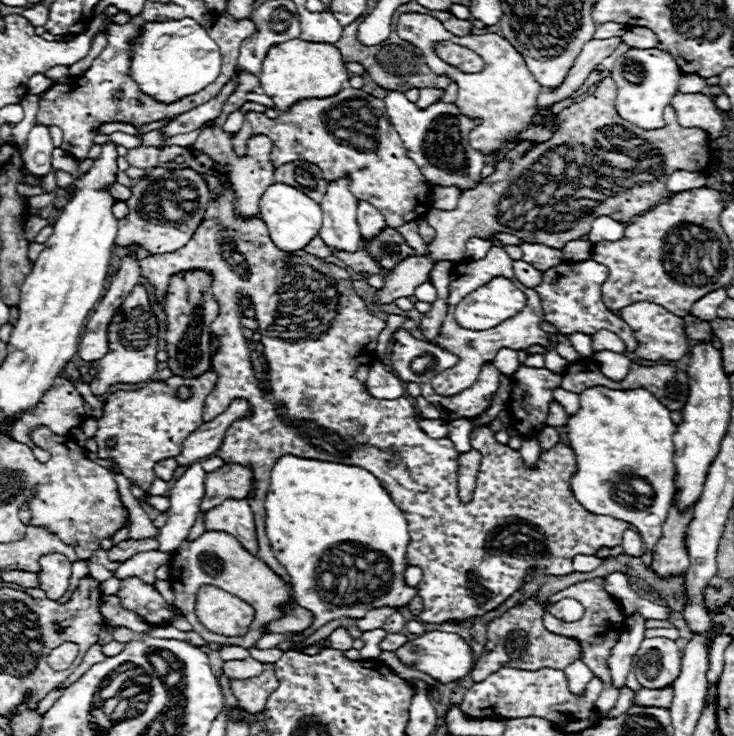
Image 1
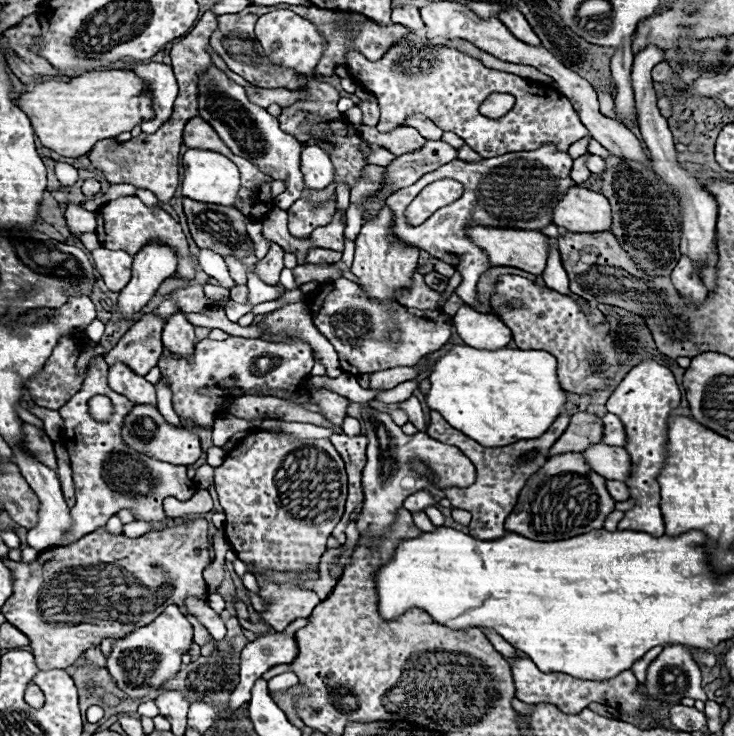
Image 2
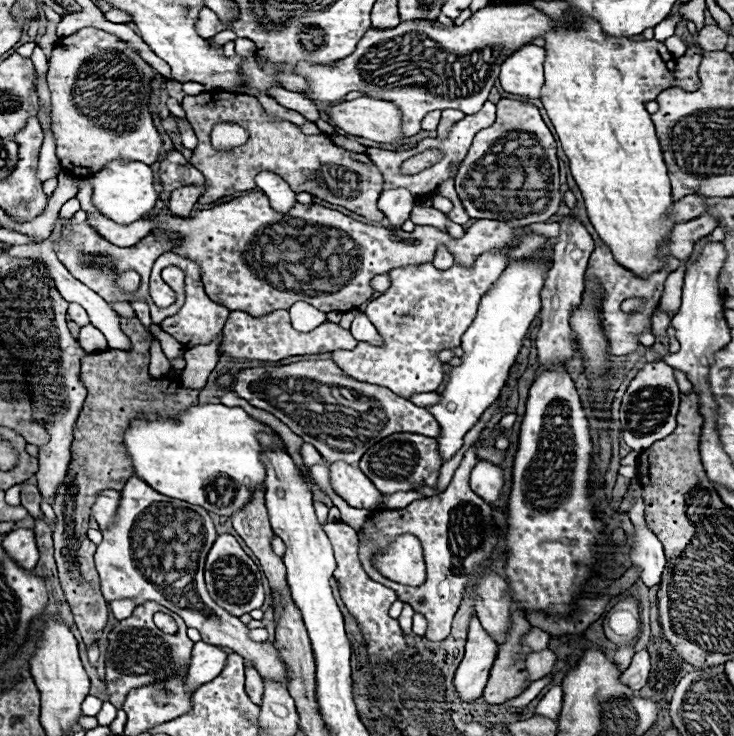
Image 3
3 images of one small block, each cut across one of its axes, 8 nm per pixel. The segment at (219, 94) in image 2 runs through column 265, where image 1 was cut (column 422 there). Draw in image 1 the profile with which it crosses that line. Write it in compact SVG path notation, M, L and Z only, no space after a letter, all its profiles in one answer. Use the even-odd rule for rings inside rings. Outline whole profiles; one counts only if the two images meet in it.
M388 90L384 104L388 120L400 134L408 156L420 166L422 174L430 182L434 182L436 186L456 184L464 190L474 188L480 182L480 172L484 168L486 156L474 150L468 142L470 130L480 124L478 118L464 116L460 108L452 102L436 102L428 108L418 108L414 102L406 98L404 92L398 90Z

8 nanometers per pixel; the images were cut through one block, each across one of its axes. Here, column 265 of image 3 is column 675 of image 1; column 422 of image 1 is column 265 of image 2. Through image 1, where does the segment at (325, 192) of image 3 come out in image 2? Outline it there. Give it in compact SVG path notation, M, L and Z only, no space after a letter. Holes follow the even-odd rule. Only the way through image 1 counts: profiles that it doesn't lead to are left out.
M270 244L270 250L268 254L259 260L254 268L254 271L266 284L278 284L278 278L280 278L280 272L284 268L282 264L282 258L284 258L284 250L278 246L278 244Z

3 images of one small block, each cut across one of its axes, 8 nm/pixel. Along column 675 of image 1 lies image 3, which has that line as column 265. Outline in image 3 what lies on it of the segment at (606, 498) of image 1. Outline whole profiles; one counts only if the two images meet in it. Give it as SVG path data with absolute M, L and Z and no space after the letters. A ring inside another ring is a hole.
M198 404L182 412L176 422L134 420L124 436L124 444L132 458L134 474L142 478L148 486L152 486L156 492L204 506L208 512L214 512L218 516L232 516L250 502L250 494L254 494L256 488L262 488L262 492L266 492L266 466L260 460L260 452L264 448L258 442L260 432L276 434L270 426L252 418L242 408L228 408L224 404Z

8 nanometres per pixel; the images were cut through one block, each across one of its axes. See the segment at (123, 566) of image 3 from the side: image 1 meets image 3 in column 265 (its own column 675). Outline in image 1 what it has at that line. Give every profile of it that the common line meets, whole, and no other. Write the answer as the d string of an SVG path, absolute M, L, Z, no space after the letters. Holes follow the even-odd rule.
M646 638L636 652L634 674L644 688L664 688L678 678L680 658L682 652L674 640Z

